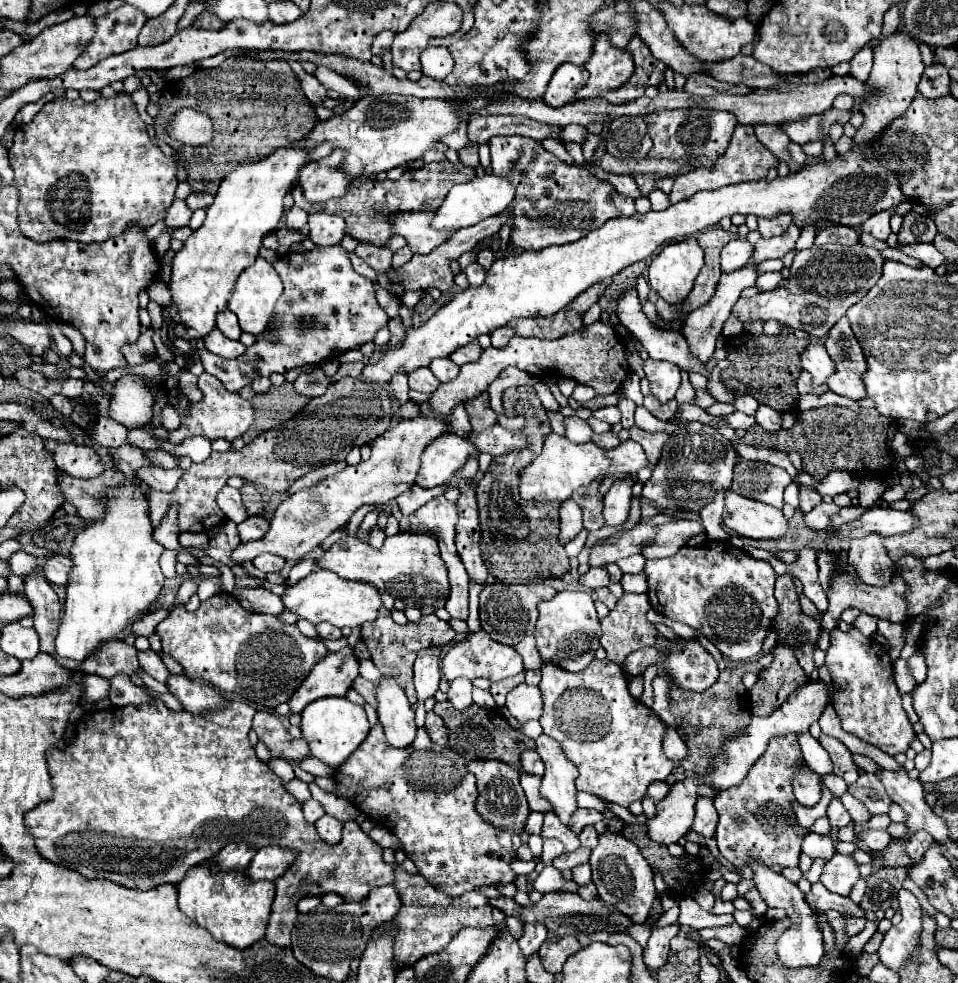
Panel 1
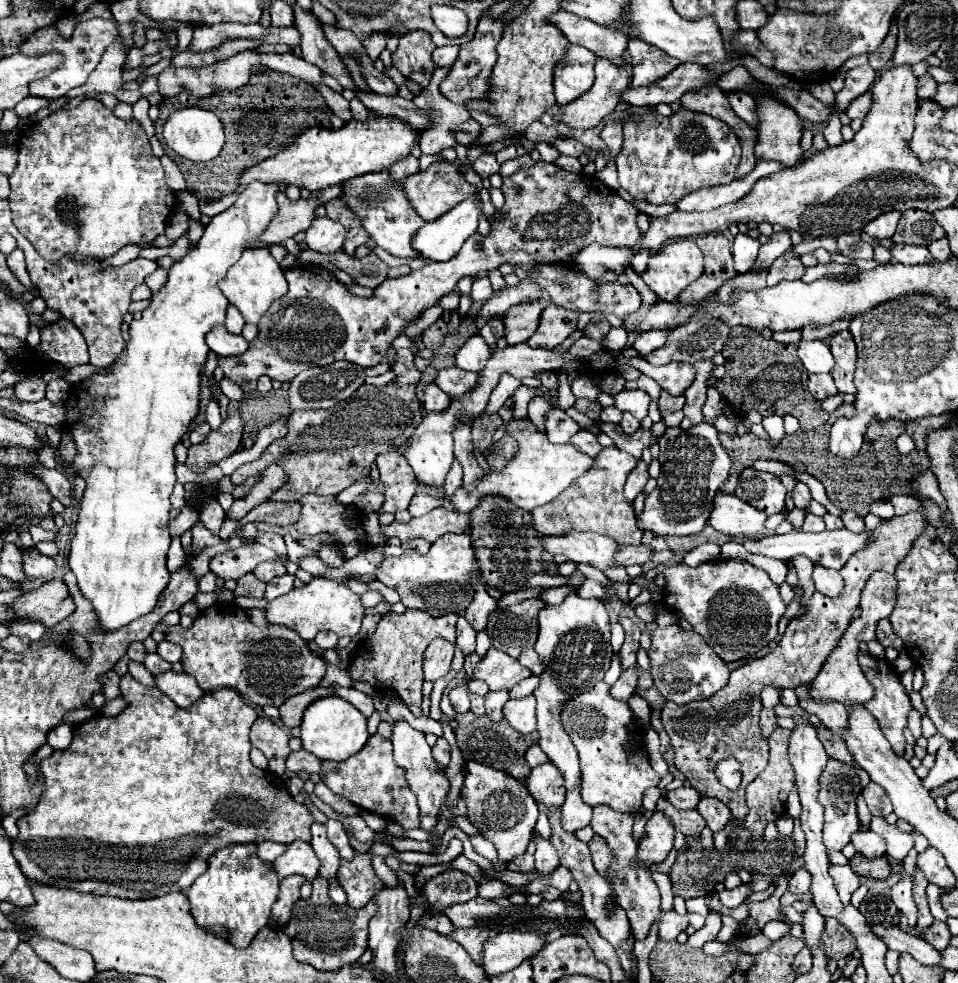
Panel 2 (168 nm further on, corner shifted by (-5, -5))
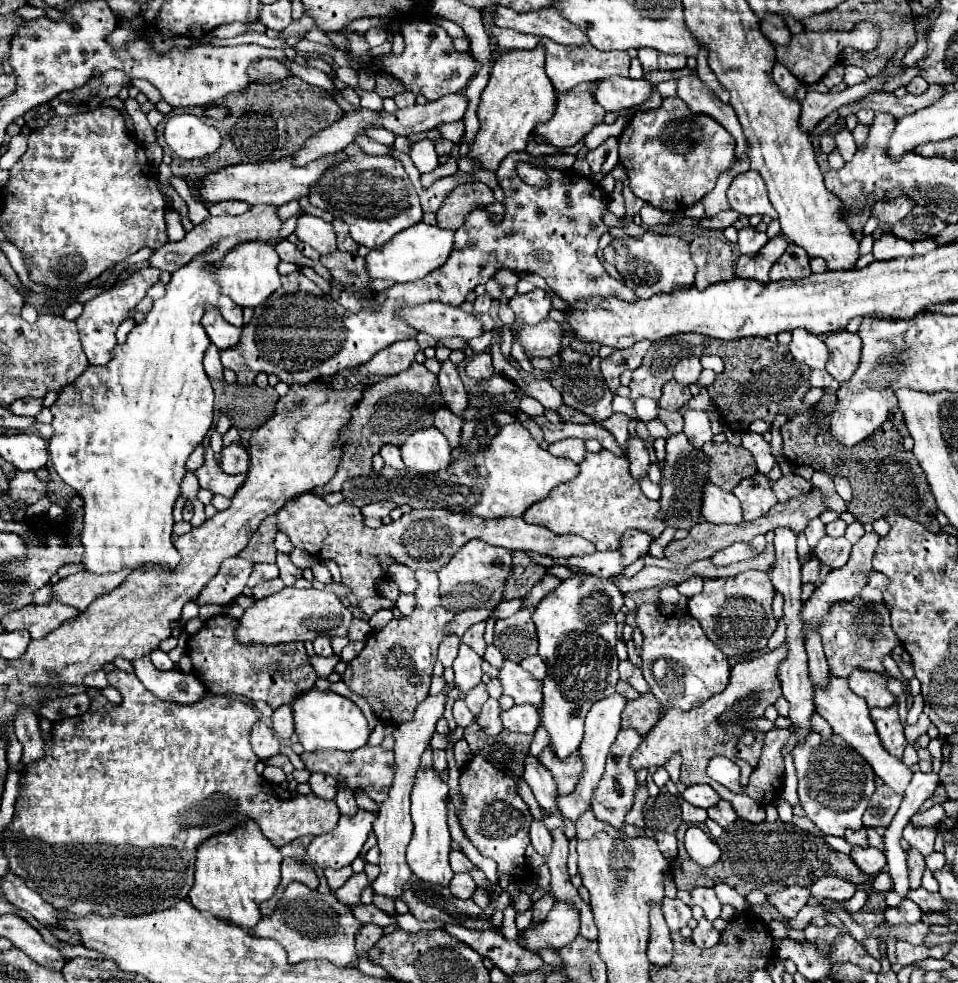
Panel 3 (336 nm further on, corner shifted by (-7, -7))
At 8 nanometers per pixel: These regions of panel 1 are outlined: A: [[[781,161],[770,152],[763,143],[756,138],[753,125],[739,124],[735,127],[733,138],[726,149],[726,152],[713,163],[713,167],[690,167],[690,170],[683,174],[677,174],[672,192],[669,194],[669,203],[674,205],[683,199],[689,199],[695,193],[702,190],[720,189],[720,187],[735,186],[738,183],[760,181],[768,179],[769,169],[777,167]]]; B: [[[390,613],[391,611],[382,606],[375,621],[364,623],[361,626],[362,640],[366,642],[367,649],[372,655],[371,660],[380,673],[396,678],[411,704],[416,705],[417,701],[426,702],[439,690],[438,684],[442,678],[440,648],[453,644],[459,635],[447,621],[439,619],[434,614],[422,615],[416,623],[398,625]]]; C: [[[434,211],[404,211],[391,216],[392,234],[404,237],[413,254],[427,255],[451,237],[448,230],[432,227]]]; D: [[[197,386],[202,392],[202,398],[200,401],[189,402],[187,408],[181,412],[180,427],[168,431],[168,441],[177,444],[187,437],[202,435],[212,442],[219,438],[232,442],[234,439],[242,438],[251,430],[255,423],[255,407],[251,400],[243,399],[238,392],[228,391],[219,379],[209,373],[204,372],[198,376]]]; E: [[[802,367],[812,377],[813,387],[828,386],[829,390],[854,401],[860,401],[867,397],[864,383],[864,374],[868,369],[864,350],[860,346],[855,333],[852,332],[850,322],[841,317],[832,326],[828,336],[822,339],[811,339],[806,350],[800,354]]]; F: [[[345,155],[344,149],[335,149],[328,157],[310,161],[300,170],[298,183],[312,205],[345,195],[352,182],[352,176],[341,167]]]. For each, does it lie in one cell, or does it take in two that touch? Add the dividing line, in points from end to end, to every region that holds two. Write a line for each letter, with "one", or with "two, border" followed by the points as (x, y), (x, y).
A: one
B: two, border (439, 648), (437, 646), (428, 646), (421, 650), (414, 659), (412, 682), (417, 700)
C: one
D: one
E: two, border (822, 341), (827, 354), (834, 364), (834, 372), (826, 385)
F: one

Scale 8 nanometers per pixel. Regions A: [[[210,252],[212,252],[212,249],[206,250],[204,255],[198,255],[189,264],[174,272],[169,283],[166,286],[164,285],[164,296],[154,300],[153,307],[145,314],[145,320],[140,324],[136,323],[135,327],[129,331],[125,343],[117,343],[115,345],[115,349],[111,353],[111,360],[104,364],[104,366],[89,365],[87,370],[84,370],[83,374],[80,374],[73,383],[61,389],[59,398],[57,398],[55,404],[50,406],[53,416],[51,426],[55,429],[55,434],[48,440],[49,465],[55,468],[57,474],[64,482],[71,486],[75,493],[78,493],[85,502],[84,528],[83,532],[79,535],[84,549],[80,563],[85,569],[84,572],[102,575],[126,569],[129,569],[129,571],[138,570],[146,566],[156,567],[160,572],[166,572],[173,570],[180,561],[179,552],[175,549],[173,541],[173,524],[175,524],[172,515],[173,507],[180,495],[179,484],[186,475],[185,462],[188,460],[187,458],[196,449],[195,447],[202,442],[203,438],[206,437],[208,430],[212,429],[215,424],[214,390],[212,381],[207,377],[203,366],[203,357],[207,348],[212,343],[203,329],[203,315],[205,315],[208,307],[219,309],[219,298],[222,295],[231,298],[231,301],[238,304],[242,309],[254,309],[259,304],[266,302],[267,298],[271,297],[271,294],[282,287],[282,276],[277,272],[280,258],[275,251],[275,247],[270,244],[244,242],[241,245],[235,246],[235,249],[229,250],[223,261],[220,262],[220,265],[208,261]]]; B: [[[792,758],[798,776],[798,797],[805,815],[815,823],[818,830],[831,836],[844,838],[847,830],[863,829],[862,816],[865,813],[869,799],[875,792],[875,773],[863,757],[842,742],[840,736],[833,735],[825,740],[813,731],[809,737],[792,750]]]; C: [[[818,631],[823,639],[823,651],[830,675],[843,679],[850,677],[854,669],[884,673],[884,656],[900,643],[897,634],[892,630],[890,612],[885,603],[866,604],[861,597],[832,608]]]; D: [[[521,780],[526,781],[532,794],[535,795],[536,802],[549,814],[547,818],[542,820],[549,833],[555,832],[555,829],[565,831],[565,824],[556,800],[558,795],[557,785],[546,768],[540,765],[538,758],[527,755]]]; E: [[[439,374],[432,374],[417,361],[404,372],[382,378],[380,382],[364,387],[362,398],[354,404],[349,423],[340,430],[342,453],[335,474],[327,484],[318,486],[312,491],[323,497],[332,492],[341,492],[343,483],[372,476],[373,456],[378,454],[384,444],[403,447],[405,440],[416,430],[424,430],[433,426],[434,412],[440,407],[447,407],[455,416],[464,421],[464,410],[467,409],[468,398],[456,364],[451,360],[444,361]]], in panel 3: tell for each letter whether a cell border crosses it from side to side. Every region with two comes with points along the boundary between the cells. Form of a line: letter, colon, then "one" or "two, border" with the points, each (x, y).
A: two, border (218, 265), (216, 279), (222, 294)
B: one
C: one
D: one
E: two, border (437, 376), (441, 401), (444, 406)

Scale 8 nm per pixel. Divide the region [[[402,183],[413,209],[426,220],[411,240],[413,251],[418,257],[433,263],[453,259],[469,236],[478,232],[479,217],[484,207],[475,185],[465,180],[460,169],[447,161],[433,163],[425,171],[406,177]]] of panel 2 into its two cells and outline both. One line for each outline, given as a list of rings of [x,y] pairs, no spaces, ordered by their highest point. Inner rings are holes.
[[[447,161],[433,163],[425,171],[418,171],[412,176],[402,180],[405,195],[408,197],[413,209],[420,213],[421,218],[427,222],[437,220],[443,214],[456,208],[457,204],[469,199],[472,194],[478,193],[475,185],[465,180],[461,175],[460,169],[456,168]]]
[[[478,193],[469,196],[469,199],[463,200],[443,216],[431,222],[425,222],[421,228],[415,232],[411,240],[413,251],[425,260],[431,260],[433,263],[445,262],[451,260],[459,253],[464,242],[469,236],[478,232],[479,217],[483,214],[483,204]]]

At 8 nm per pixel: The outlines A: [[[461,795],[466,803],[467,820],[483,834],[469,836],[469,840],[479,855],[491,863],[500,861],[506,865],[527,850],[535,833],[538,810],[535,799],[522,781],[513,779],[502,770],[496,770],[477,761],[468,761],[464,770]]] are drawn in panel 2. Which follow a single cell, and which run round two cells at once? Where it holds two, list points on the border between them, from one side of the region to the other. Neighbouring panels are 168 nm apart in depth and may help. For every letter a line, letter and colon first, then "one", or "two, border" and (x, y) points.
A: two, border (483, 837), (494, 847), (499, 860)

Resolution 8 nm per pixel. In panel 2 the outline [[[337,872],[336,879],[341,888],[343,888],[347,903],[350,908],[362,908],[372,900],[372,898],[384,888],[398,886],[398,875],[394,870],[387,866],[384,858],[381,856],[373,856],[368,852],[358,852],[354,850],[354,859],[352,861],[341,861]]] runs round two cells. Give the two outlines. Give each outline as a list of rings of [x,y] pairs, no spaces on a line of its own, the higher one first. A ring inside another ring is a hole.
[[[354,850],[352,861],[341,861],[336,879],[343,888],[350,908],[362,908],[384,888],[384,882],[373,870],[372,858],[368,852]]]
[[[374,856],[372,858],[372,865],[375,874],[384,882],[384,885],[389,887],[398,886],[398,875],[395,874],[394,870],[387,866],[384,858],[381,856]]]

